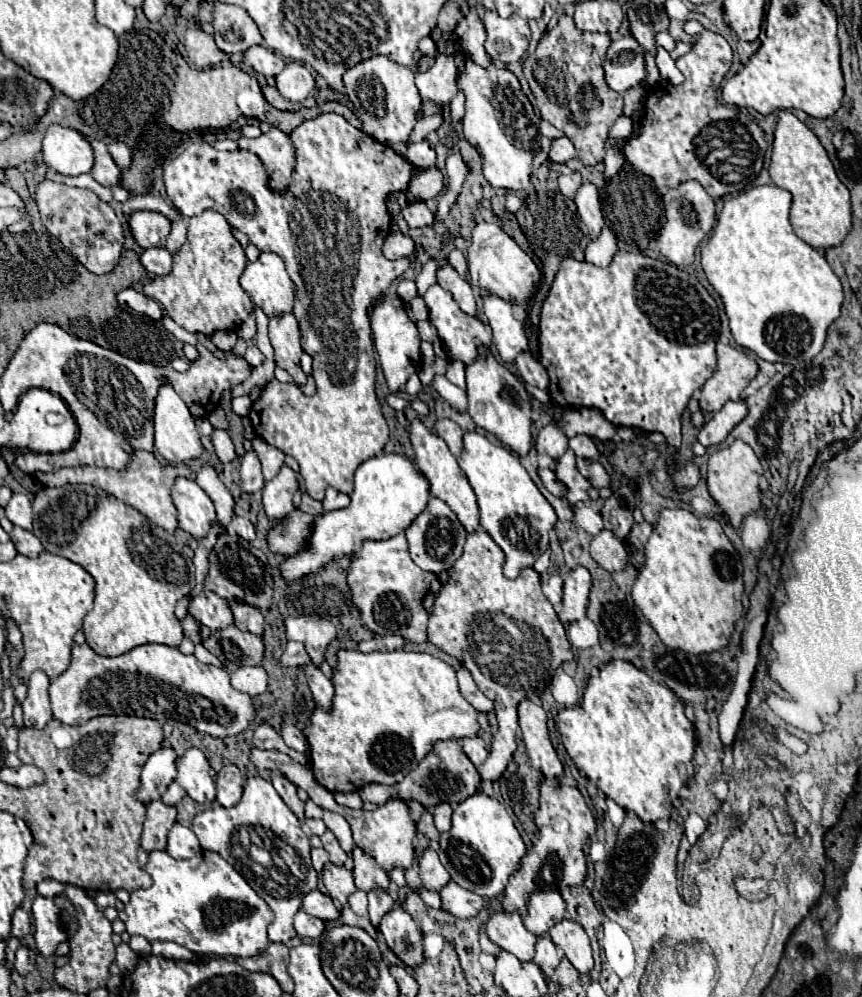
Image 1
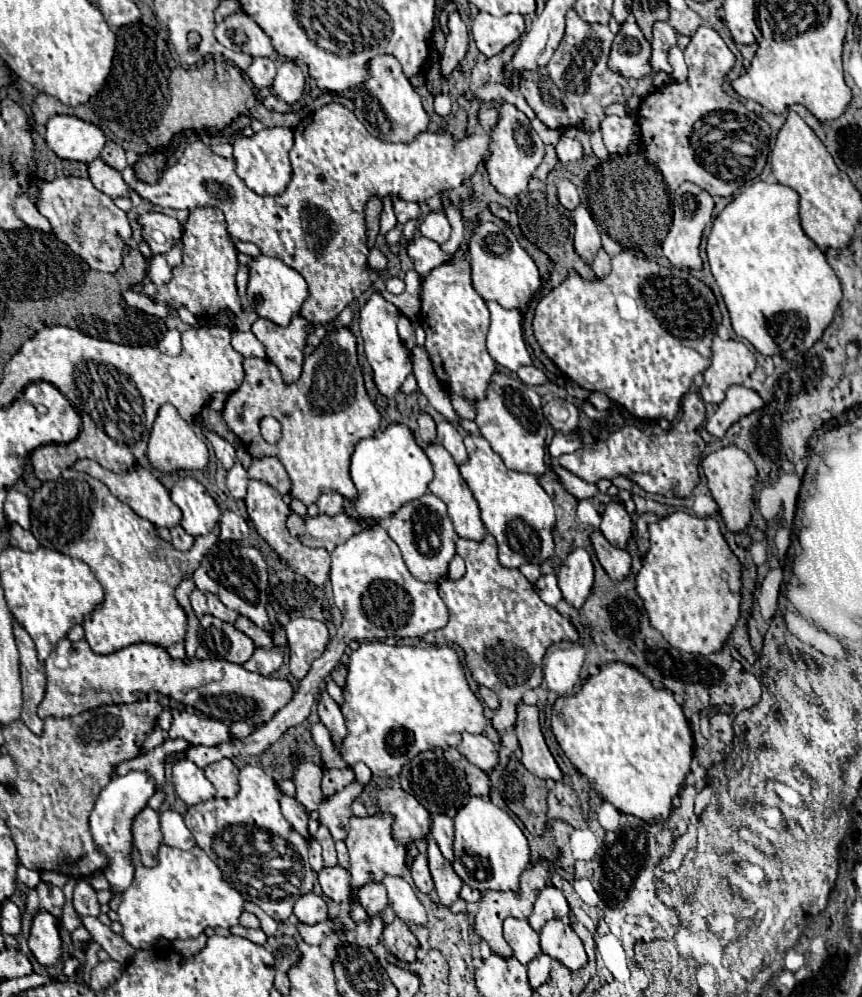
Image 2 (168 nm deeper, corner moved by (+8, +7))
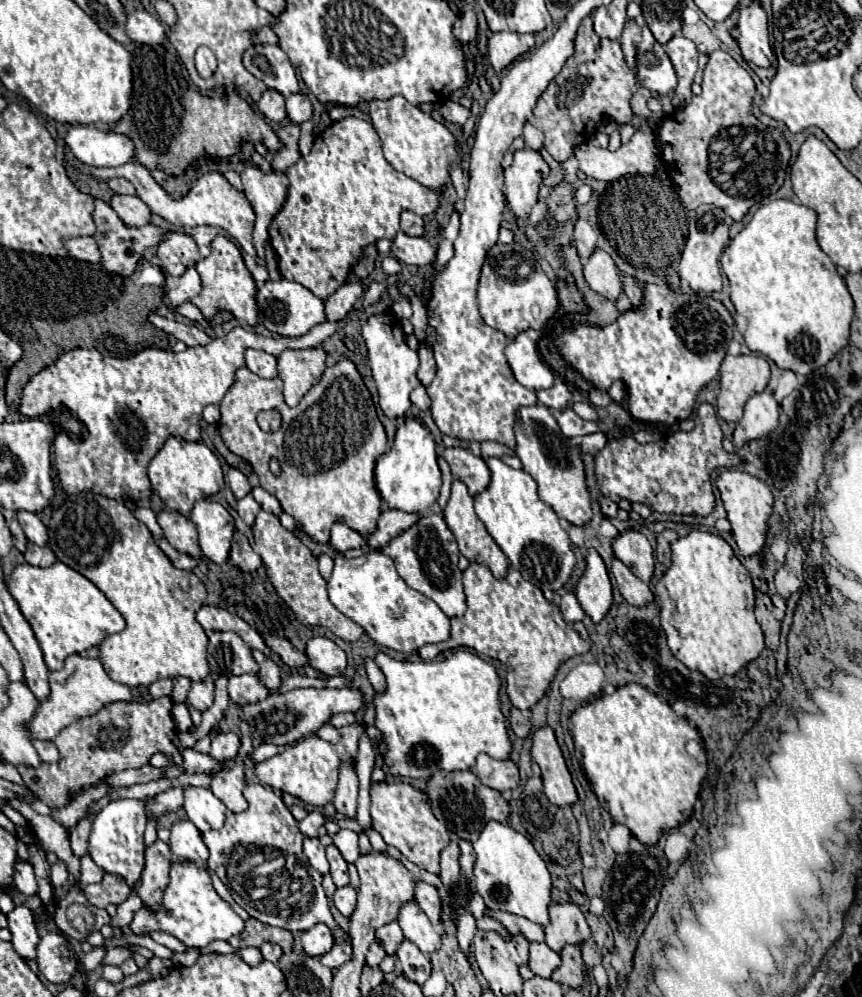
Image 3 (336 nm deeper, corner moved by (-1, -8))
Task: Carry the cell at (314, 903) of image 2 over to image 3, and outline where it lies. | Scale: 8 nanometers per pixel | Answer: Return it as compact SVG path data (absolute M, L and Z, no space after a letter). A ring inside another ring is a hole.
M322 923L304 931L302 937L302 947L304 947L304 953L310 955L310 957L322 957L324 953L328 953L334 945L334 937L330 933L328 927L324 927Z

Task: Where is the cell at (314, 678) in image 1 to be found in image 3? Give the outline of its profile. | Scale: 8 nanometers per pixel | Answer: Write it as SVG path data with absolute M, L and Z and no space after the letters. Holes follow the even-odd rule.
M350 763L340 765L340 783L334 797L334 807L340 815L356 819L356 799L358 799L358 777Z

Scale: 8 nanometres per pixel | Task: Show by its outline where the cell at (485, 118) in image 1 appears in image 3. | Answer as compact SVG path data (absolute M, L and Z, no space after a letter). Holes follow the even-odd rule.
M534 149L516 151L514 161L504 169L506 201L518 219L528 219L538 201L538 187L548 175L548 165Z

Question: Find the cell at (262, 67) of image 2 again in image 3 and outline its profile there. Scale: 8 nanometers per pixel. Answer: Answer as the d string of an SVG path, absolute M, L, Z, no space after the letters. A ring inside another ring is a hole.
M268 89L262 97L260 97L260 103L258 103L258 109L264 117L268 117L270 121L276 121L276 123L282 123L286 121L286 107L284 107L284 97L278 93L278 91L272 91Z

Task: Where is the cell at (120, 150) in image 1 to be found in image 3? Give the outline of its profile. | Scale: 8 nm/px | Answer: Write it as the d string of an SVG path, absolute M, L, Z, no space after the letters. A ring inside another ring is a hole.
M110 179L108 181L110 189L118 195L136 195L136 189L132 187L132 183L128 183L126 179Z

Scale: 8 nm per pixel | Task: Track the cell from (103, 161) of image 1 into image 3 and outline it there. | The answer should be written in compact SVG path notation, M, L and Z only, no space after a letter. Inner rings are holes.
M114 195L112 197L112 209L130 227L142 227L142 225L150 223L150 209L140 197Z

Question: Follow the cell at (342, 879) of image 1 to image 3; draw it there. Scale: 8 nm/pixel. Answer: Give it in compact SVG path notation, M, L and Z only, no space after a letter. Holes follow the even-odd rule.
M340 887L336 889L334 897L332 897L336 909L344 915L344 917L350 917L354 913L354 907L356 907L356 889L354 887Z

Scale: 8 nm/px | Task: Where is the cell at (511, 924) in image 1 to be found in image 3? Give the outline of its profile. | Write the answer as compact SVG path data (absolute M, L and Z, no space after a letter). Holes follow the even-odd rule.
M530 943L530 969L540 977L550 977L560 965L560 955L552 951L546 943Z

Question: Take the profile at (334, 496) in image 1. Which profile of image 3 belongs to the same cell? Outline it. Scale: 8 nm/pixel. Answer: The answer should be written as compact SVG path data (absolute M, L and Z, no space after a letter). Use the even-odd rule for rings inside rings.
M336 523L336 525L332 527L330 545L332 545L336 551L346 553L346 551L350 551L350 549L360 549L360 547L364 547L364 545L366 545L366 539L364 539L360 533L352 531L350 527L346 527L346 525L342 525L342 523Z

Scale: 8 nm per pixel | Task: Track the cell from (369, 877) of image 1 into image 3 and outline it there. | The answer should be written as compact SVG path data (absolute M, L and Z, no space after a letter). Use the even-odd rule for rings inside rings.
M396 921L384 925L384 927L380 927L380 931L376 931L376 941L386 951L386 955L396 955L396 949L402 943L402 939L404 939L404 935Z

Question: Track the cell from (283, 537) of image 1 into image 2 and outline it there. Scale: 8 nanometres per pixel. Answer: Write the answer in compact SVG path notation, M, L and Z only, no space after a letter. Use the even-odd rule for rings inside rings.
M291 512L287 516L287 528L291 536L295 536L301 544L309 548L325 548L327 552L333 552L335 546L343 544L347 538L351 538L359 528L367 528L369 524L355 524L355 520L347 520L347 516L301 516Z

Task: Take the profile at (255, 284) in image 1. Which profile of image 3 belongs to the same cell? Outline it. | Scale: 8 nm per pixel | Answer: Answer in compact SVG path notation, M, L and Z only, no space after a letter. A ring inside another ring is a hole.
M288 279L266 281L264 285L260 285L256 301L258 301L258 309L260 309L260 323L270 333L278 333L282 337L302 337L312 327L316 327L316 325L320 325L320 323L326 321L324 301L320 297L316 297L304 285L288 281Z

